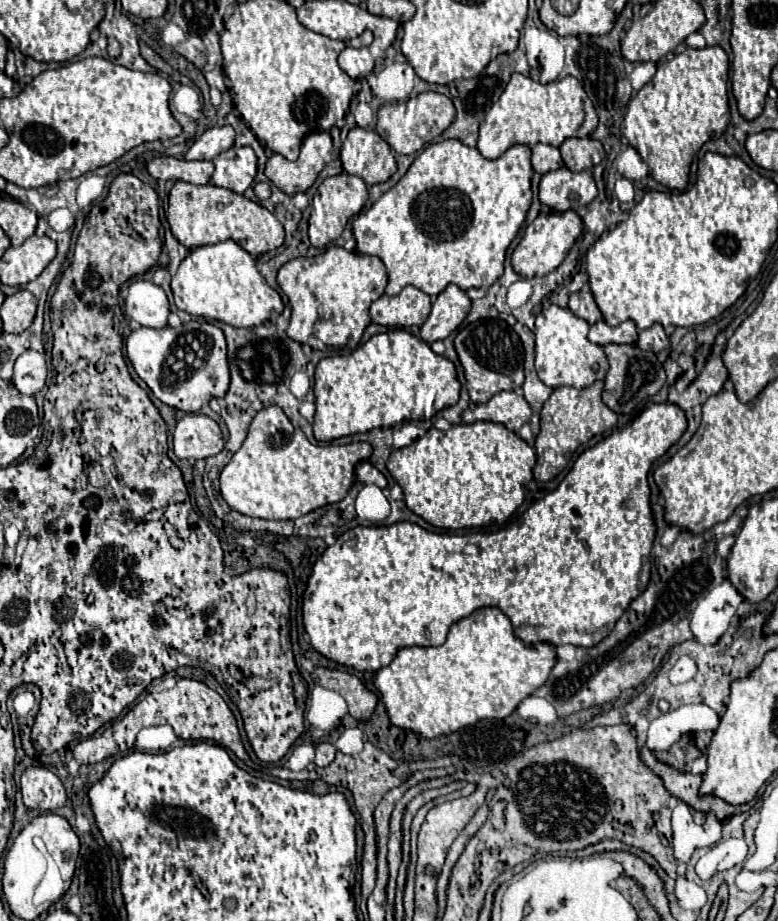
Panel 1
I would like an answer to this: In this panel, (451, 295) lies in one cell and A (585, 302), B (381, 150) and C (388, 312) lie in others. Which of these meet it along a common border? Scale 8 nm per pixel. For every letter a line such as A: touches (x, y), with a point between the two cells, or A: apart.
A: apart
B: apart
C: touches (428, 315)

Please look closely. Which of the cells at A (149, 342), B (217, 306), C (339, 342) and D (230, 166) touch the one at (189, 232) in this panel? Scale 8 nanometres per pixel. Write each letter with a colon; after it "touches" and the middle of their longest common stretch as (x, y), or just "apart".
A: apart
B: touches (222, 241)
C: apart
D: touches (226, 188)

